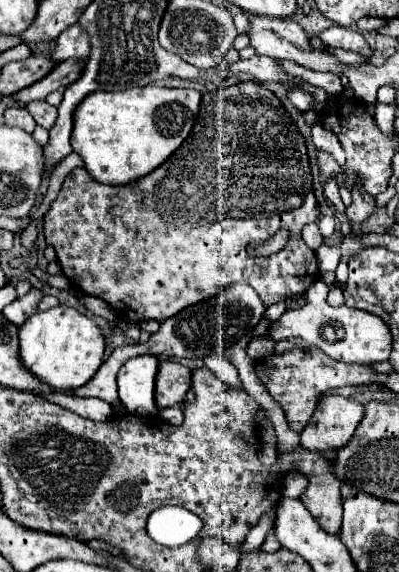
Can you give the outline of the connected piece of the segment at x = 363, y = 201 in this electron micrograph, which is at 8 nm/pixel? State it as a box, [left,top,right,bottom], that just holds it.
[346,192,374,224]

